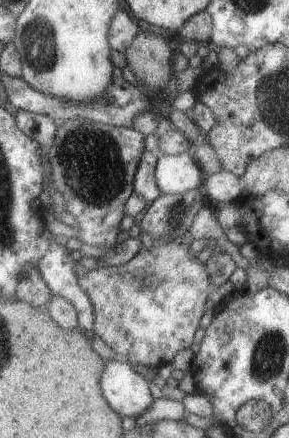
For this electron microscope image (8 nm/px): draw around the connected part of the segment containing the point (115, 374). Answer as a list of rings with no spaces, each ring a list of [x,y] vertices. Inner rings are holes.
[[[122,358],[106,361],[100,382],[107,402],[121,418],[143,416],[152,407],[157,394],[152,382],[136,373]]]

